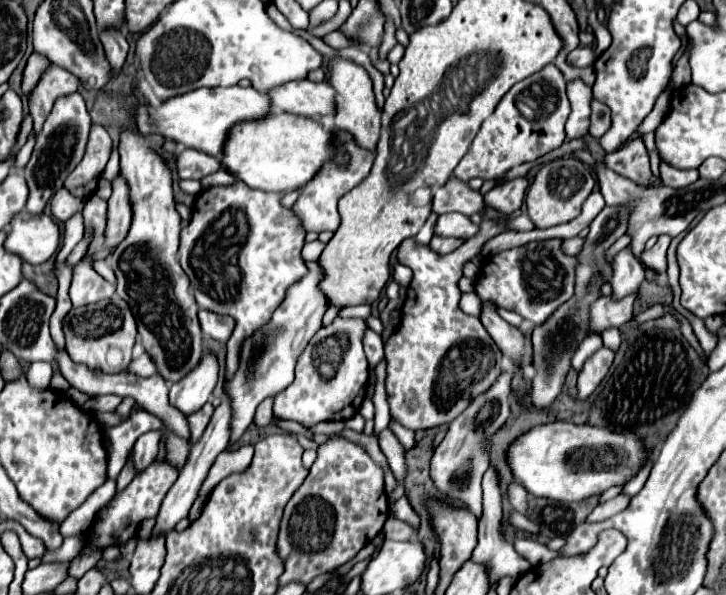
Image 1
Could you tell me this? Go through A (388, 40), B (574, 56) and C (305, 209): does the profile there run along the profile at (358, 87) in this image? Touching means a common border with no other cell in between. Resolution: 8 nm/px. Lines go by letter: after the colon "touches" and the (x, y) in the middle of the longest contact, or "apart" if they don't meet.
A: apart
B: apart
C: touches (355, 141)

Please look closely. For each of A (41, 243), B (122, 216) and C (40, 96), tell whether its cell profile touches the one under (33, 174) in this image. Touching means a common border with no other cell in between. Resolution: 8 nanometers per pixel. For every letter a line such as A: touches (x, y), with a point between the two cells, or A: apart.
A: touches (33, 213)
B: apart
C: touches (52, 108)

